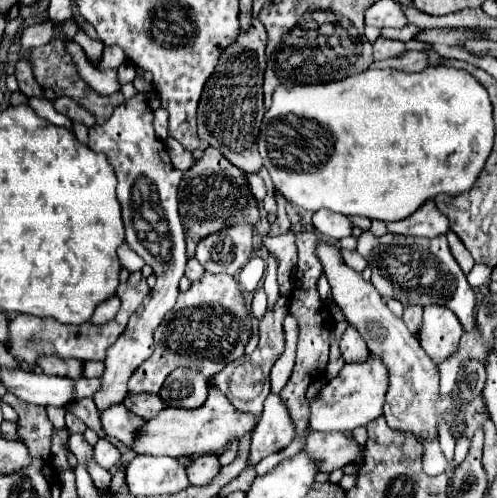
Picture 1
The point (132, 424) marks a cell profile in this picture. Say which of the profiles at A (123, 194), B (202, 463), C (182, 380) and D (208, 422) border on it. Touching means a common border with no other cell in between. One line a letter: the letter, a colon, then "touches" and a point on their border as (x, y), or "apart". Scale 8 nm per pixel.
A: touches (110, 405)
B: apart
C: apart
D: touches (136, 433)

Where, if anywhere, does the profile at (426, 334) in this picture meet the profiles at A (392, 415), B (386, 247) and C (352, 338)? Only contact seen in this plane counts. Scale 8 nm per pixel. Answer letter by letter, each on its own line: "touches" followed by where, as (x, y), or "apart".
A: touches (423, 349)
B: touches (450, 310)
C: apart

